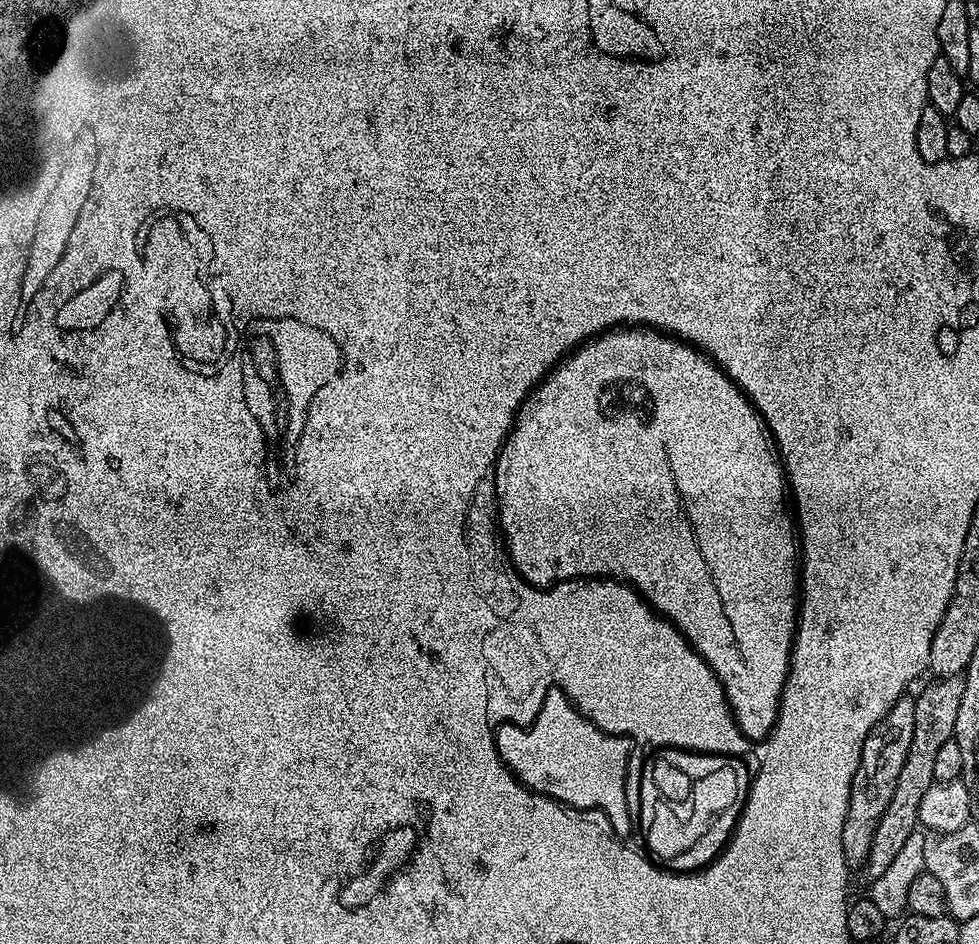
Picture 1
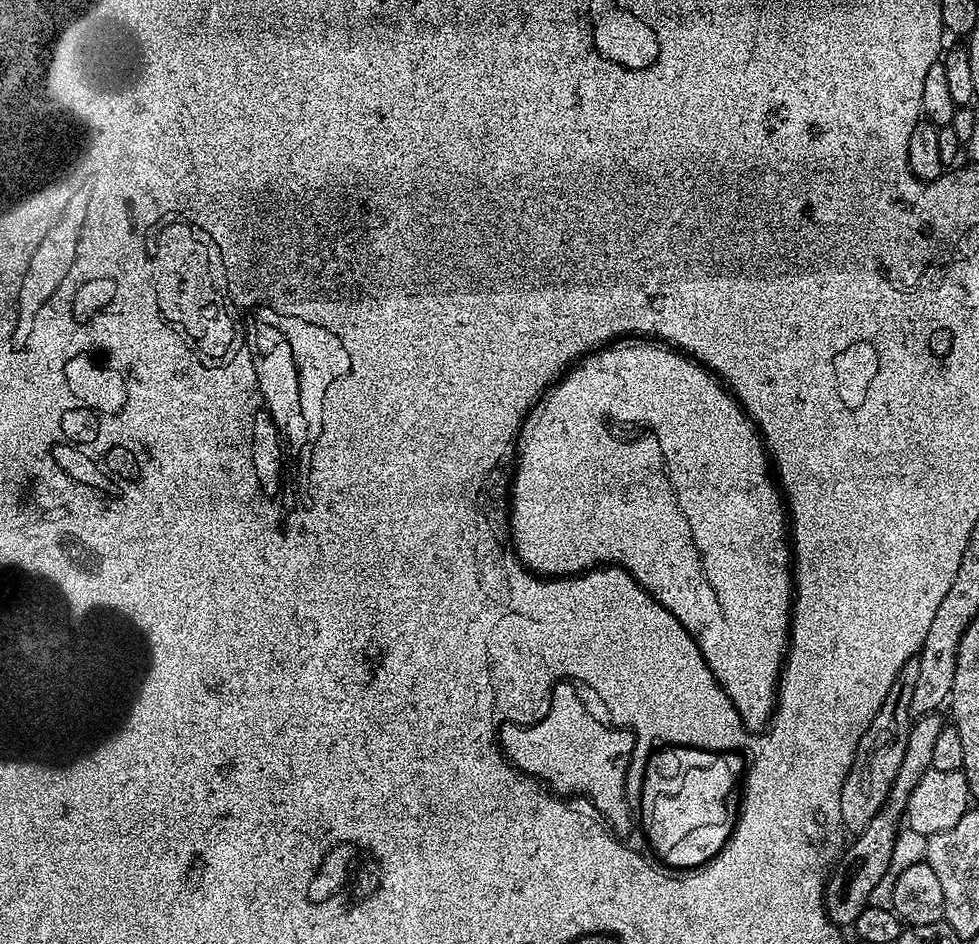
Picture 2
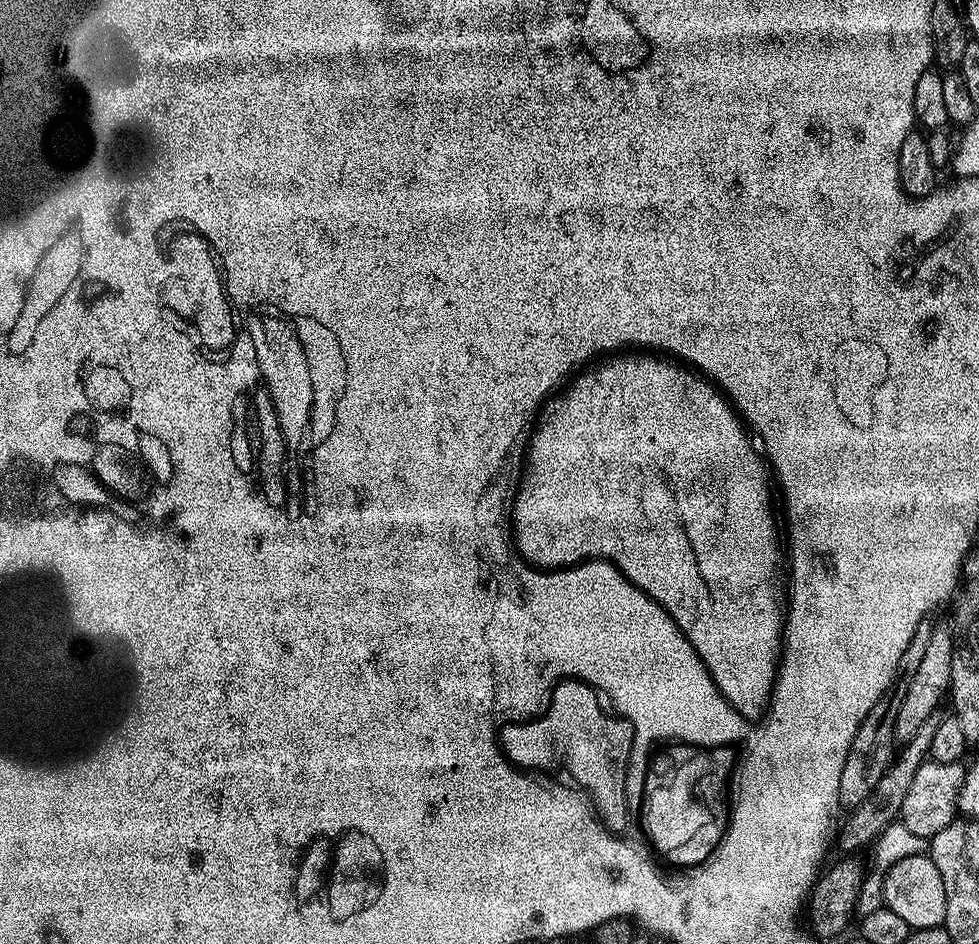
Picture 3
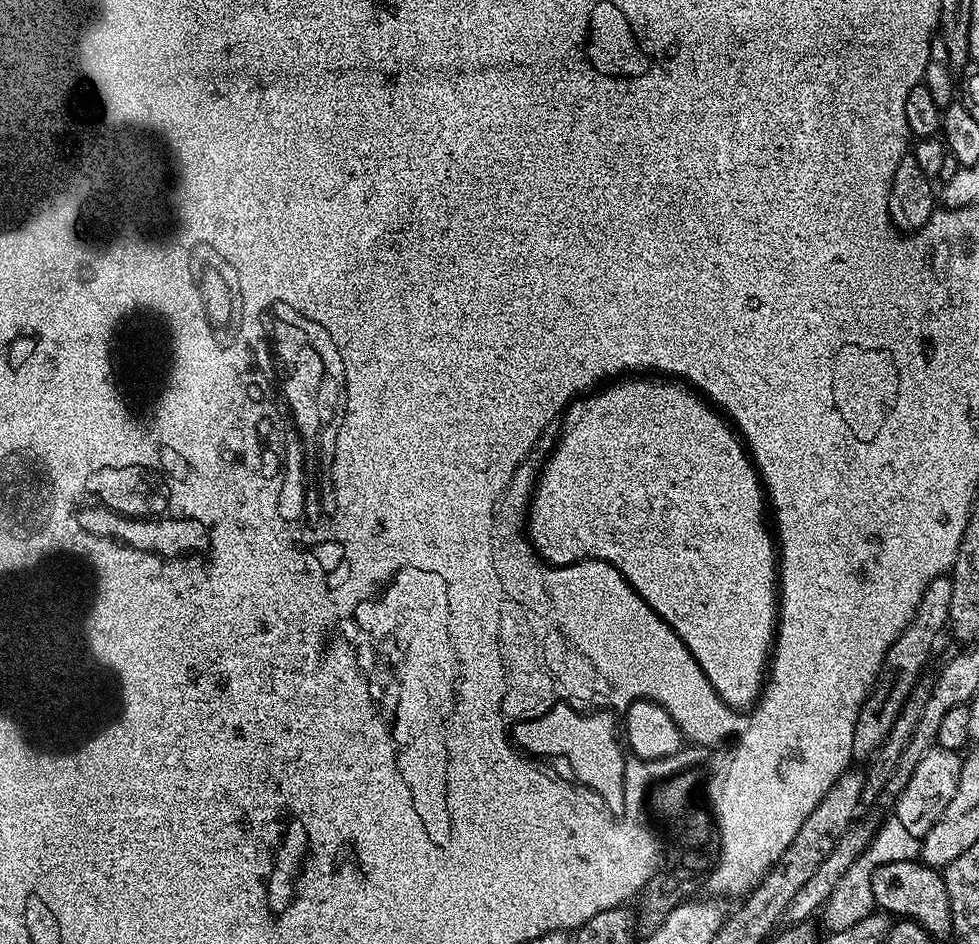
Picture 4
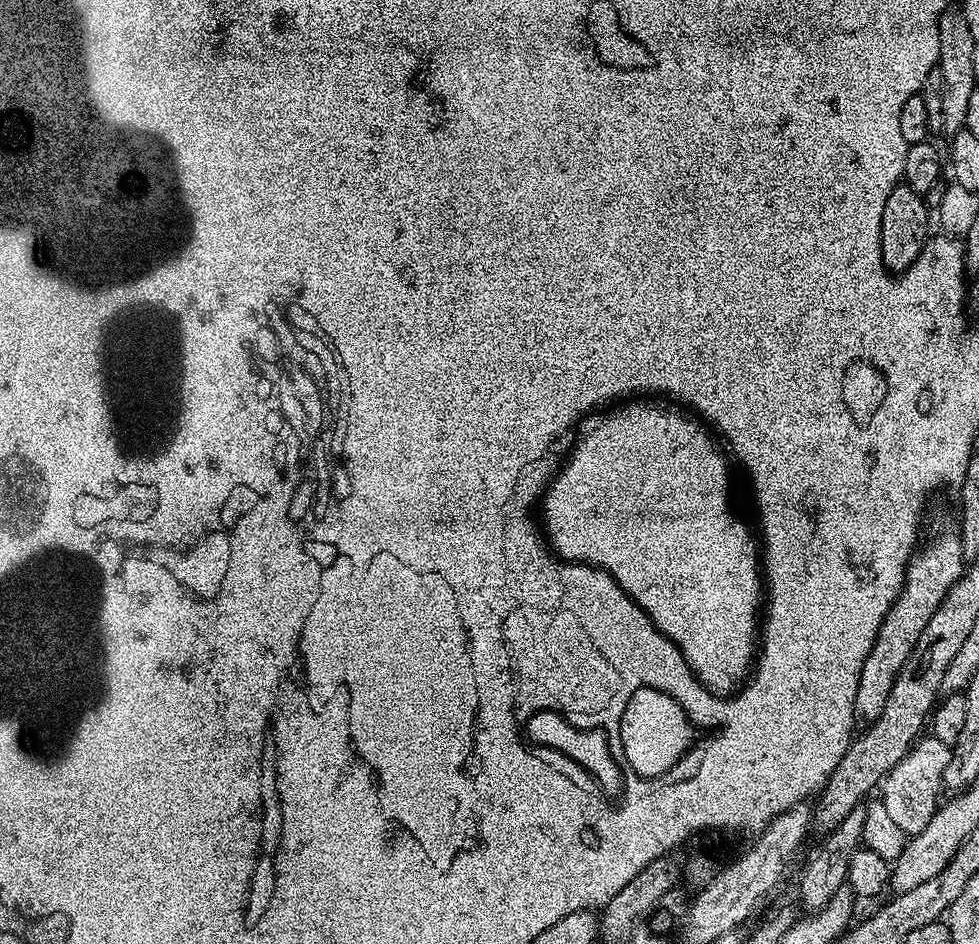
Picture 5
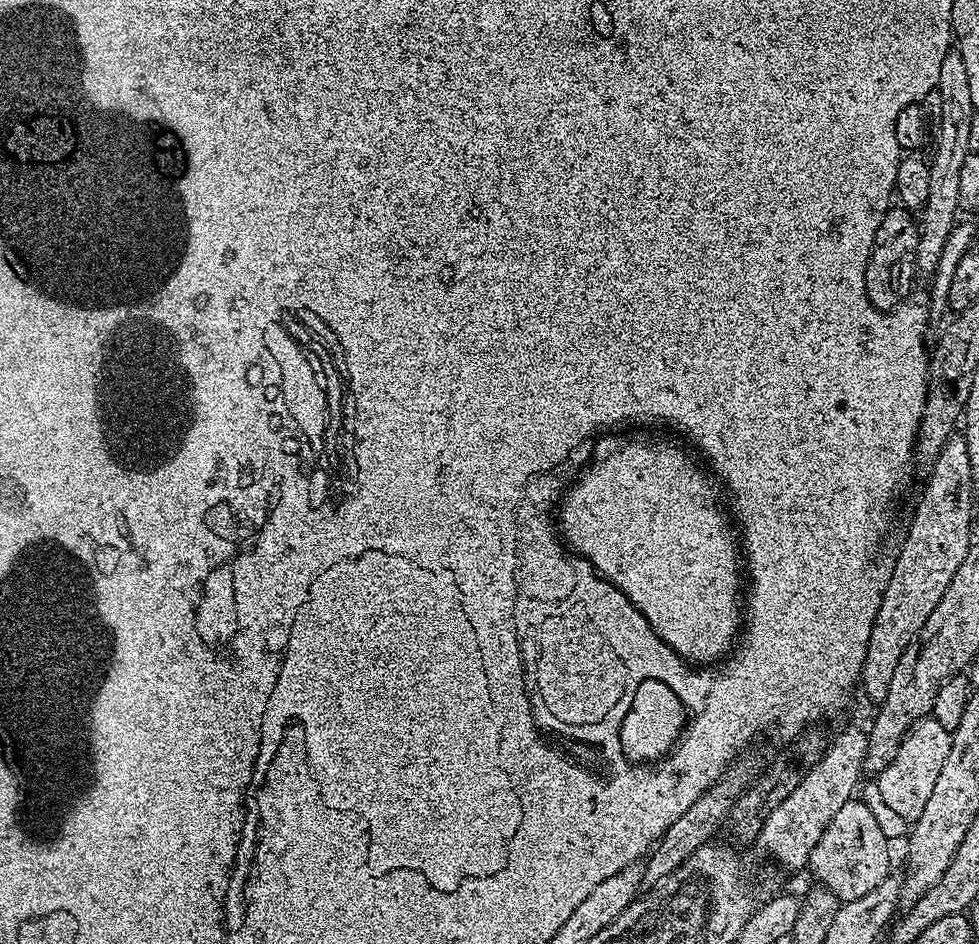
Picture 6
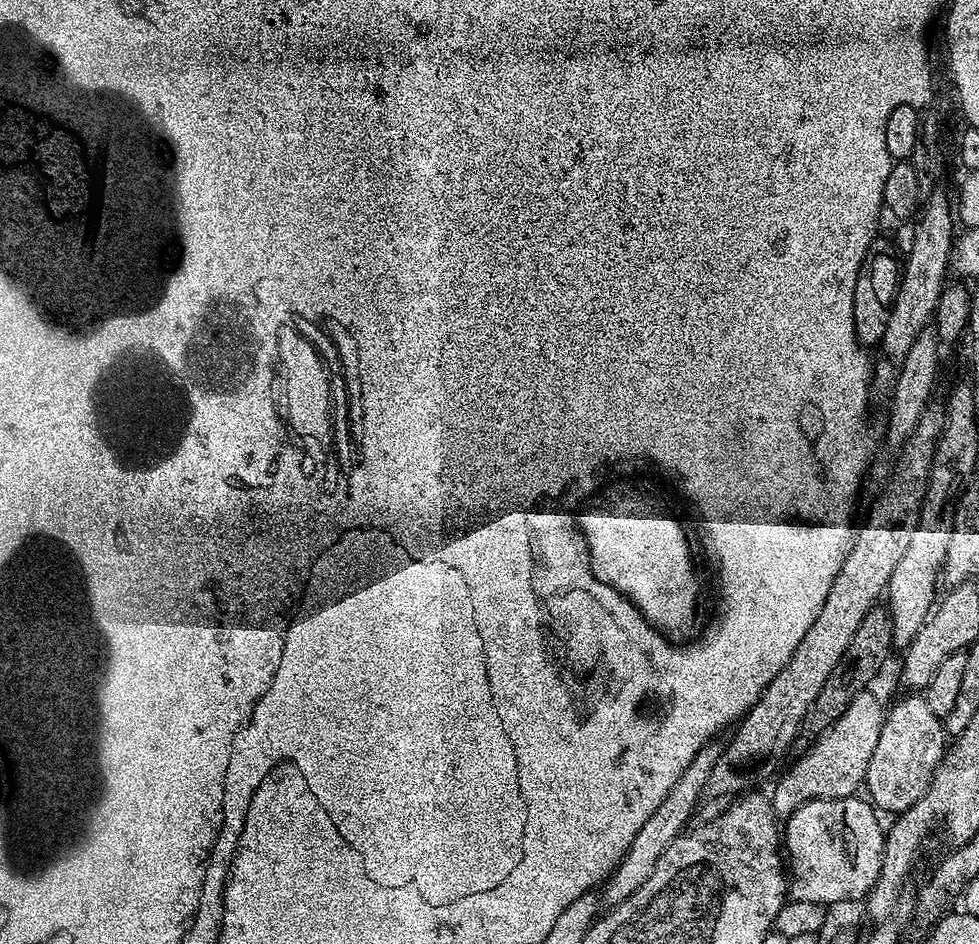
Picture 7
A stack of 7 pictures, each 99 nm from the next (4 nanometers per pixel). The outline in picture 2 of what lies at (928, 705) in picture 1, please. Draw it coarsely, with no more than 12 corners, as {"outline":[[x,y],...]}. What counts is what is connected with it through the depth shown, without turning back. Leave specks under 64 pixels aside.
{"outline":[[915,719],[886,802],[824,883],[833,924],[855,925],[888,872],[910,794],[946,727]]}

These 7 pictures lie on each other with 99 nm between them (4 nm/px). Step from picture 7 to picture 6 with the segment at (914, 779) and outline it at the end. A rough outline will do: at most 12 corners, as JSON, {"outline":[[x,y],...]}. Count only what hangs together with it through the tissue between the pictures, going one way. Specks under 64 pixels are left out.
{"outline":[[917,720],[875,777],[884,804],[915,822],[952,734]]}

